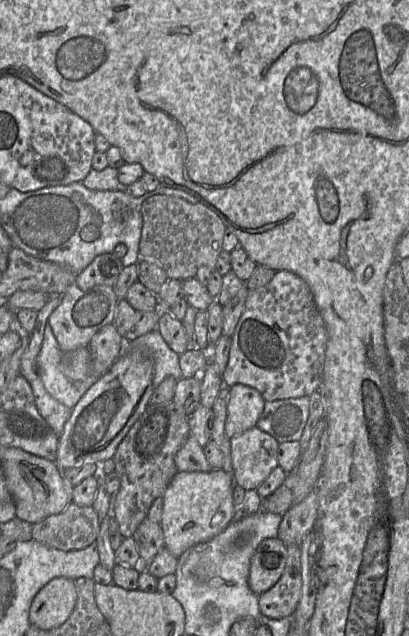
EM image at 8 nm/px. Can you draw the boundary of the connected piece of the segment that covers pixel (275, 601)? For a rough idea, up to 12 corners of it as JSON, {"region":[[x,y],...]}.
{"region":[[286,545],[277,583],[258,596],[261,614],[292,617],[301,597],[301,552]]}

